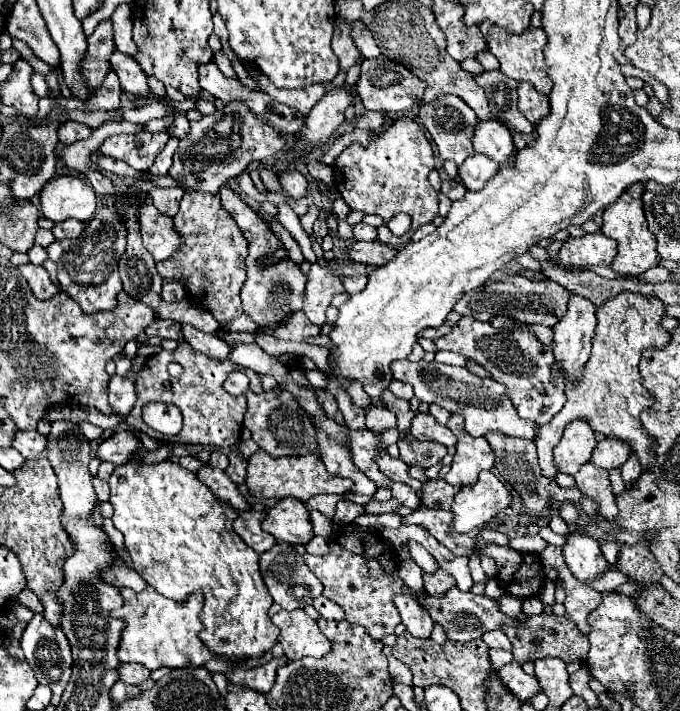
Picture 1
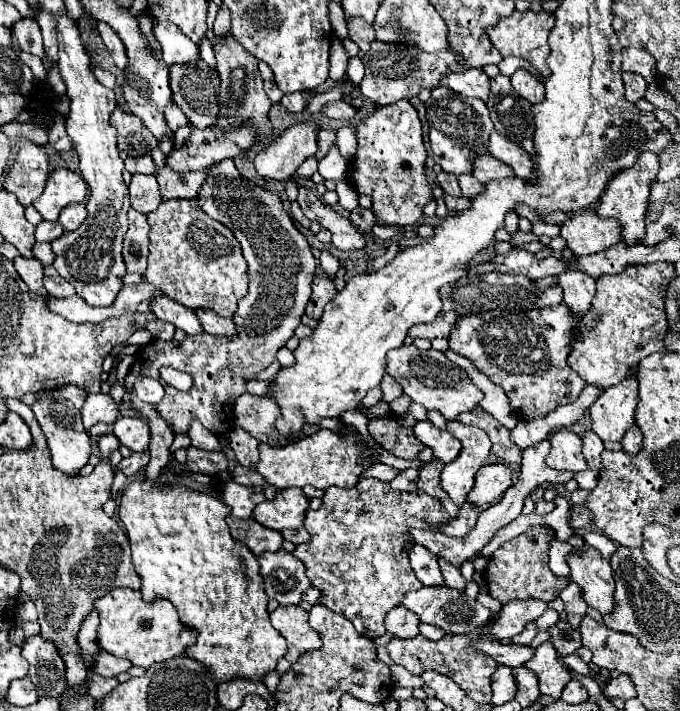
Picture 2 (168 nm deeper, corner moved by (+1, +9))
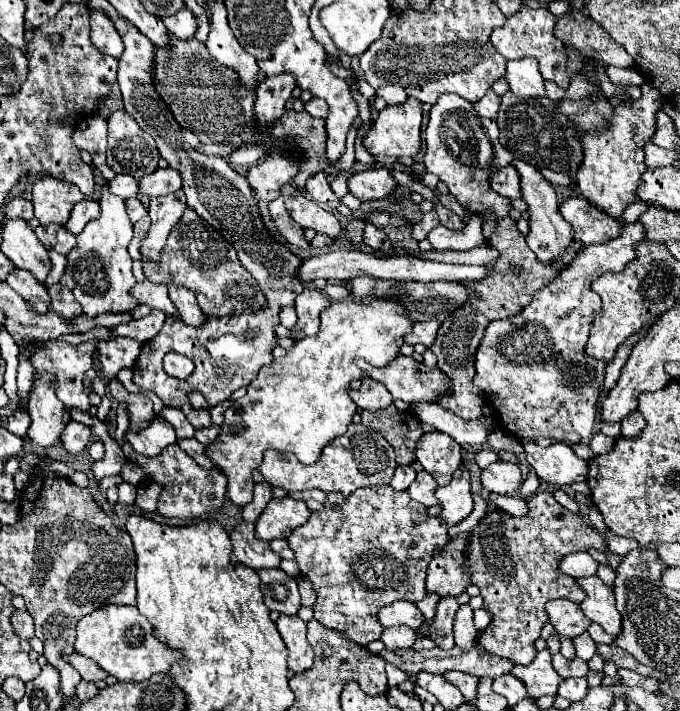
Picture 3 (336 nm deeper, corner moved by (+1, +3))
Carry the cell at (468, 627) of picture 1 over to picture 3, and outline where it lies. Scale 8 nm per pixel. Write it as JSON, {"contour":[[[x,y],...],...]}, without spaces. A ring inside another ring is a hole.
{"contour":[[[396,601],[392,605],[382,607],[382,611],[378,611],[378,621],[382,623],[382,627],[404,625],[410,629],[418,629],[422,625],[422,613],[410,601]]]}

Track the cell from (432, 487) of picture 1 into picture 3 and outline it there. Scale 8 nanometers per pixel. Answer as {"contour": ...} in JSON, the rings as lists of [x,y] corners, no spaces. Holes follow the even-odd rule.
{"contour":[[[420,471],[416,475],[416,479],[412,481],[412,485],[408,487],[408,495],[410,499],[418,501],[418,503],[424,503],[426,507],[430,505],[438,505],[438,499],[434,497],[434,491],[436,491],[436,481],[434,477],[428,473],[428,471]]]}

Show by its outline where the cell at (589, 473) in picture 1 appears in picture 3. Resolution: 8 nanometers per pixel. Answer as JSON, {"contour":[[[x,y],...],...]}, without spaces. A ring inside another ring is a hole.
{"contour":[[[626,223],[622,235],[604,245],[584,247],[576,261],[566,267],[552,283],[548,283],[532,303],[516,319],[494,321],[486,327],[486,335],[476,353],[476,377],[474,385],[482,389],[486,405],[496,413],[502,429],[510,431],[520,443],[536,443],[538,437],[552,437],[568,443],[582,443],[594,435],[596,405],[600,391],[604,387],[604,369],[608,363],[600,363],[586,355],[586,341],[590,335],[592,321],[600,311],[600,297],[590,289],[592,279],[606,271],[622,271],[626,263],[636,257],[636,243],[644,241],[644,227],[636,223]]]}

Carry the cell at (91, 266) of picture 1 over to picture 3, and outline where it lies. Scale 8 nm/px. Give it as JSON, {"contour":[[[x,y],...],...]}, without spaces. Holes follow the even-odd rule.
{"contour":[[[104,185],[100,207],[100,217],[88,221],[82,233],[76,237],[78,245],[66,255],[68,269],[60,279],[60,283],[74,293],[76,301],[82,305],[88,317],[98,317],[102,313],[128,313],[138,305],[138,299],[130,295],[136,279],[132,275],[132,257],[128,255],[132,223],[126,215],[124,199],[112,195],[108,191],[108,185]]]}

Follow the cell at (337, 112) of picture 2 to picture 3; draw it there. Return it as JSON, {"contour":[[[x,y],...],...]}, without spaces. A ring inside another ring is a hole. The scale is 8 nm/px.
{"contour":[[[312,97],[308,103],[306,103],[306,111],[314,117],[326,117],[328,115],[328,107],[326,107],[326,101],[324,99],[316,99]]]}

